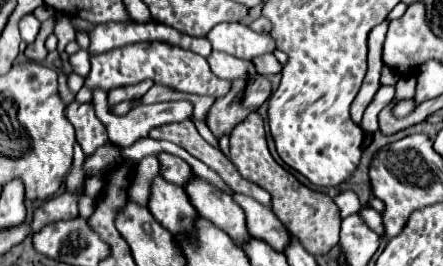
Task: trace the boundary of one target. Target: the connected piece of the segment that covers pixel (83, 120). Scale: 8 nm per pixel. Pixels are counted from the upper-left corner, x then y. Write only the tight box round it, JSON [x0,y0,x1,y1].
[67,102,107,154]

